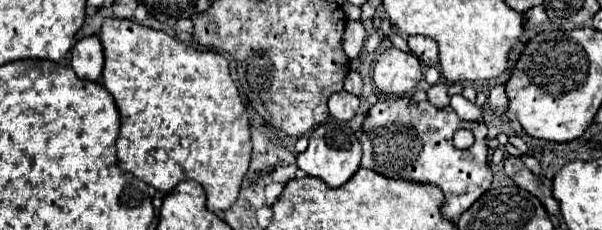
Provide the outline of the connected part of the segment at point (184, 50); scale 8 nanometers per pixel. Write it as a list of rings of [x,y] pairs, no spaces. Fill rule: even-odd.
[[[107,18],[99,38],[105,52],[101,80],[121,114],[117,166],[161,192],[171,192],[183,180],[195,180],[205,188],[207,208],[211,212],[229,210],[237,200],[241,180],[249,168],[251,132],[245,104],[229,74],[227,58],[219,52],[197,50],[165,32],[123,18]]]

